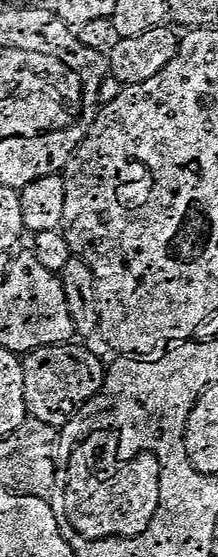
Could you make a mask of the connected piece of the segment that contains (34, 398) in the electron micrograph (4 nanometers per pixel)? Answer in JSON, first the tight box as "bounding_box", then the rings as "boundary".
{"bounding_box":[22,343,105,425],"boundary":[[[78,343],[45,346],[33,350],[22,358],[25,375],[25,399],[27,412],[40,425],[63,424],[102,390],[105,380],[105,365],[95,353],[82,349]]]}

